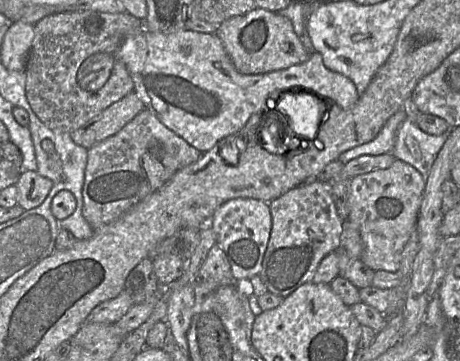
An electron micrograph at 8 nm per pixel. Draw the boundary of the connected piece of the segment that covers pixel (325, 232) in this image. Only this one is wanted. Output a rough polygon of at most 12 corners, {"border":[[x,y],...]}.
{"border":[[330,181],[268,204],[258,277],[284,298],[341,248]]}

